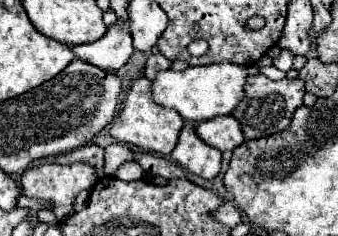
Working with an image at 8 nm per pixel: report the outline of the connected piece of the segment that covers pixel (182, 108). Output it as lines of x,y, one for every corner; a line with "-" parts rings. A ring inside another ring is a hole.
228,61
206,65
206,67
188,67
186,71
162,71
152,81
152,99
162,105
176,109
186,121
200,123
214,119
218,115
230,115
234,107
244,97
244,83
246,83
246,67
234,65

